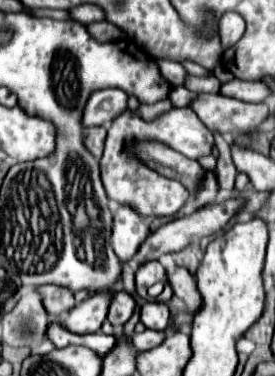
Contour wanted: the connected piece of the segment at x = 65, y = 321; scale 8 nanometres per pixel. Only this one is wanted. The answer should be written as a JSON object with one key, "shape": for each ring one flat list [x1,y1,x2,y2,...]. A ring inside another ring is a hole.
{"shape":[[114,283,112,287,102,287,94,291,94,295,88,295,84,301,76,303,58,323,72,331,72,333,94,333,100,329,108,315,108,307,112,301,112,295,122,289,122,283]]}

